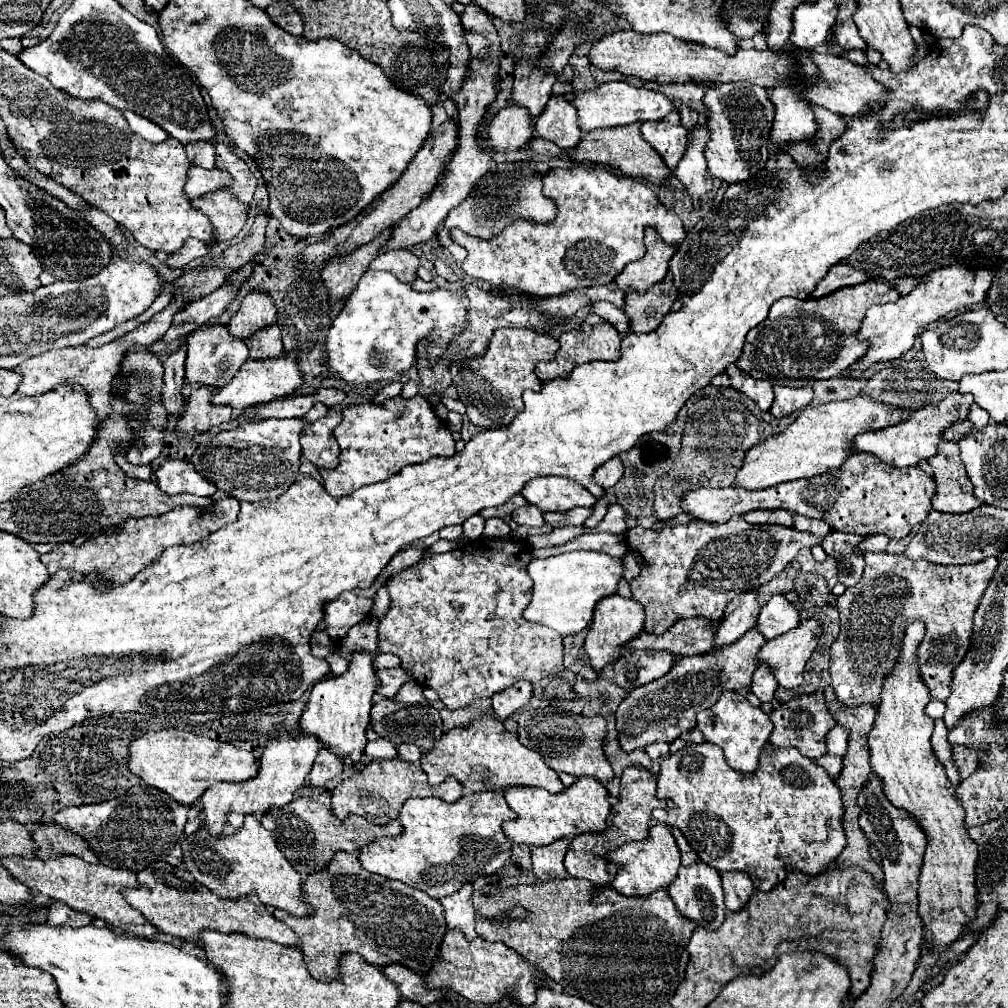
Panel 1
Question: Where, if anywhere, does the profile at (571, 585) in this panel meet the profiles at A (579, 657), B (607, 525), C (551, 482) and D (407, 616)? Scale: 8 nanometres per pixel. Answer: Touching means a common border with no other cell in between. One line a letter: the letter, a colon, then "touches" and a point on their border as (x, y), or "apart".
A: touches (575, 633)
B: apart
C: apart
D: touches (531, 601)

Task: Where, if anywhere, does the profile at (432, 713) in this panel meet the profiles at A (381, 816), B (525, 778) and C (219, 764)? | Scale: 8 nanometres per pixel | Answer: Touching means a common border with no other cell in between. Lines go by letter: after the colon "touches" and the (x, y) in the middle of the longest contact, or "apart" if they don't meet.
A: touches (408, 761)
B: touches (431, 749)
C: apart

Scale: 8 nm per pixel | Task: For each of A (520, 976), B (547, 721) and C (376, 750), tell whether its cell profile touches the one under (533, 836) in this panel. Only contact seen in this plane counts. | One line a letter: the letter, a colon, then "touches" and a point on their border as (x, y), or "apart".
A: apart
B: touches (592, 777)
C: apart

